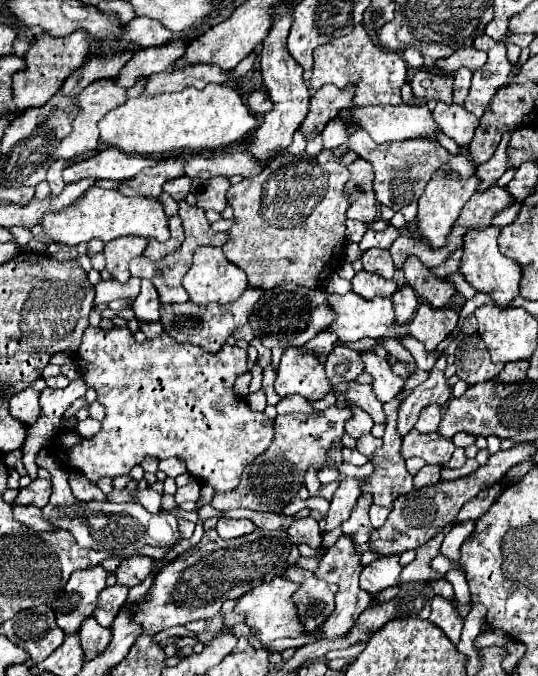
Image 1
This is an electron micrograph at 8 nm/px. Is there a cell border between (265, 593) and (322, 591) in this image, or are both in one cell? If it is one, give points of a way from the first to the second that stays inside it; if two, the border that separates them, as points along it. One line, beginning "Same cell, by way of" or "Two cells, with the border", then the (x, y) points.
Two cells, with the border (283, 575), (288, 580), (299, 584), (298, 591), (293, 595), (293, 599), (296, 603), (300, 620), (304, 624), (305, 632)

